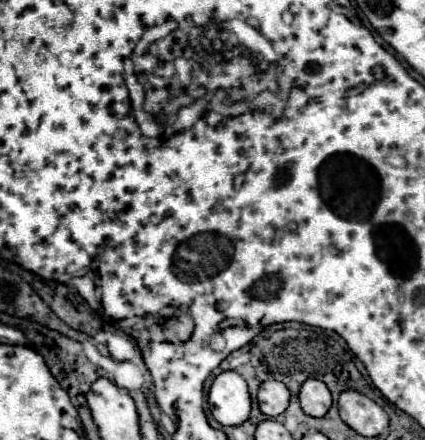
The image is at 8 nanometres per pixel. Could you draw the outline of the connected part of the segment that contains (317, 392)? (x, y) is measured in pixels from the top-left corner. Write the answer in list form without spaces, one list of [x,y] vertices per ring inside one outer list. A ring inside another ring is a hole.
[[[307,379],[303,385],[301,385],[301,391],[299,391],[299,401],[301,401],[301,407],[307,415],[311,417],[323,417],[333,399],[331,399],[331,391],[327,389],[327,385],[319,379]]]

